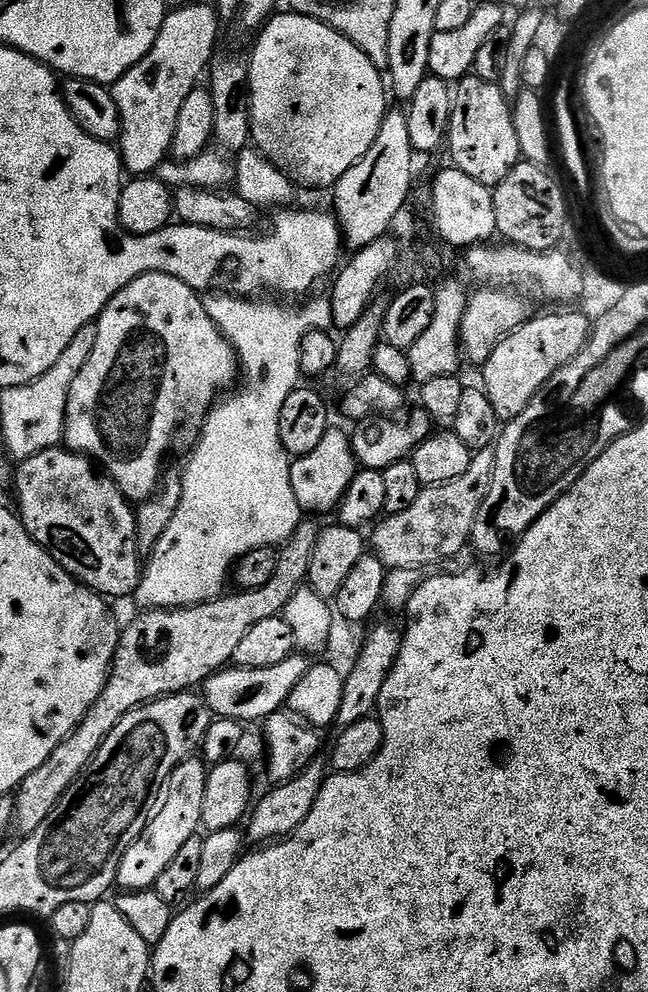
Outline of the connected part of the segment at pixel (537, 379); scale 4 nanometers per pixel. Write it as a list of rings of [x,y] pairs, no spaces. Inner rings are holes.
[[[556,310],[553,311],[556,312],[553,316],[533,315],[522,326],[518,326],[518,330],[514,330],[514,334],[510,334],[502,342],[498,342],[498,346],[492,351],[490,358],[482,365],[482,372],[484,372],[482,387],[490,400],[490,406],[494,410],[497,421],[507,422],[518,418],[518,414],[522,414],[522,410],[526,410],[528,403],[541,392],[546,386],[546,382],[550,382],[552,375],[558,370],[562,370],[562,366],[566,366],[566,362],[574,359],[582,350],[582,346],[586,346],[590,320],[587,320],[582,313],[572,311],[576,310]]]

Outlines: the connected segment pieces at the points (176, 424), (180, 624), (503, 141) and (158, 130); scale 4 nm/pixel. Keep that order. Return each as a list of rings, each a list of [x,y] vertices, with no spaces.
[[[148,272],[145,276],[140,276],[134,282],[130,282],[130,286],[126,286],[104,307],[99,320],[95,321],[95,326],[94,350],[90,354],[86,366],[82,366],[78,378],[74,378],[74,386],[70,386],[62,444],[69,452],[83,454],[99,465],[107,476],[115,482],[118,490],[122,490],[122,494],[128,501],[143,502],[150,499],[160,486],[162,473],[166,468],[164,455],[172,448],[172,439],[175,438],[176,431],[180,428],[180,419],[203,421],[212,411],[221,393],[231,389],[237,383],[240,376],[240,361],[236,359],[236,352],[233,351],[232,344],[221,335],[216,323],[212,321],[210,314],[204,309],[201,293],[195,292],[190,286],[186,286],[186,282],[161,272]]]
[[[301,519],[294,534],[290,534],[290,538],[279,549],[278,566],[274,570],[273,576],[270,577],[270,582],[266,582],[266,586],[250,592],[239,591],[236,594],[238,596],[224,594],[217,599],[208,601],[207,604],[194,604],[190,608],[148,610],[140,614],[144,616],[138,617],[125,632],[123,629],[119,633],[116,641],[116,653],[112,659],[112,670],[108,673],[108,681],[102,694],[98,694],[94,706],[90,706],[86,718],[82,718],[82,722],[77,726],[75,732],[71,736],[67,736],[56,747],[54,754],[50,754],[50,758],[46,758],[46,762],[42,762],[42,766],[38,766],[38,770],[34,770],[34,774],[26,777],[16,789],[12,819],[15,835],[16,832],[18,834],[17,837],[23,838],[34,834],[34,830],[38,830],[38,826],[42,826],[42,822],[46,822],[46,818],[50,818],[50,814],[54,810],[54,806],[58,806],[62,794],[66,794],[66,790],[70,790],[70,786],[84,772],[85,766],[91,762],[94,754],[98,754],[98,750],[102,746],[102,742],[106,742],[110,730],[114,730],[114,726],[118,726],[118,722],[122,722],[122,718],[126,718],[126,714],[150,703],[151,700],[160,699],[161,696],[174,692],[187,692],[203,685],[204,681],[210,679],[215,672],[232,664],[234,650],[250,629],[258,626],[258,622],[266,622],[266,618],[274,618],[283,613],[284,607],[292,601],[294,594],[305,587],[308,578],[310,558],[314,554],[314,542],[318,542],[318,534],[321,529],[321,525],[315,524],[312,520],[315,519]]]
[[[469,74],[455,85],[446,152],[452,155],[451,163],[462,170],[462,174],[474,178],[474,182],[482,182],[490,189],[500,184],[514,165],[521,163],[518,134],[514,134],[512,104],[499,83]]]
[[[196,4],[191,6],[185,6],[179,10],[172,10],[165,15],[162,22],[162,30],[158,30],[158,38],[154,42],[154,46],[150,50],[150,54],[146,54],[146,58],[142,58],[142,62],[137,64],[127,72],[127,74],[118,81],[117,84],[111,85],[110,91],[114,102],[118,106],[120,111],[120,135],[118,137],[118,145],[120,144],[120,153],[118,153],[119,159],[122,161],[122,168],[125,173],[131,174],[133,177],[139,178],[141,176],[147,176],[155,173],[159,169],[160,165],[165,163],[169,159],[172,151],[172,139],[174,138],[174,126],[178,126],[178,113],[182,111],[182,102],[186,102],[186,98],[190,98],[192,91],[197,88],[201,83],[200,75],[209,71],[210,65],[214,59],[214,53],[212,51],[216,48],[216,39],[220,36],[220,16],[211,8],[208,4]]]

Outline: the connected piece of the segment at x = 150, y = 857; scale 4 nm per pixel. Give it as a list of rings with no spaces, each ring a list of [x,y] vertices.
[[[200,758],[184,760],[166,778],[150,808],[148,825],[126,850],[116,871],[116,884],[125,892],[141,892],[155,888],[162,870],[178,855],[178,850],[201,831],[202,794],[206,794],[209,765]]]

